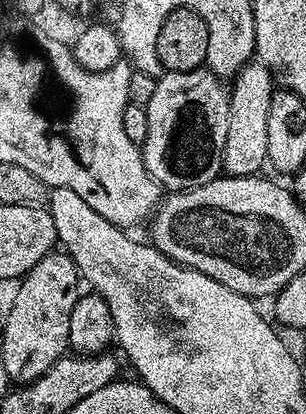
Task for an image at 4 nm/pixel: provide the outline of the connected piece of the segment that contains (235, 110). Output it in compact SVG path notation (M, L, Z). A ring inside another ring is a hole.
M253 59L240 68L230 85L228 106L230 127L226 130L223 172L230 177L255 177L265 168L268 160L266 131L269 129L267 116L270 115L271 95L274 90L272 73Z

